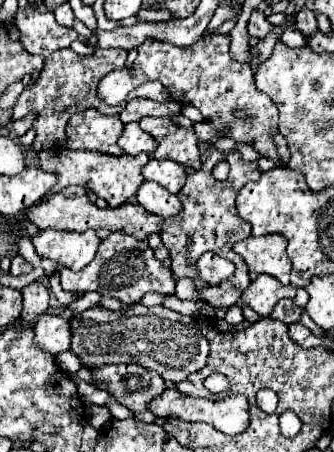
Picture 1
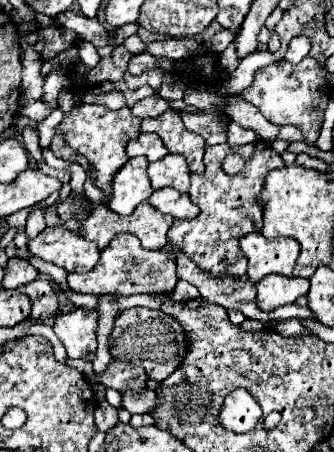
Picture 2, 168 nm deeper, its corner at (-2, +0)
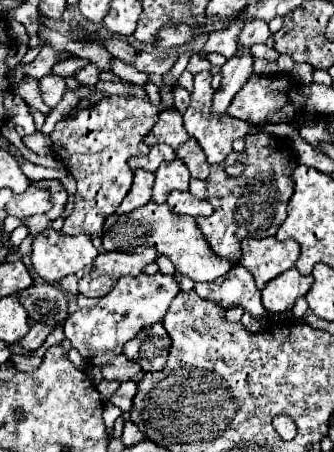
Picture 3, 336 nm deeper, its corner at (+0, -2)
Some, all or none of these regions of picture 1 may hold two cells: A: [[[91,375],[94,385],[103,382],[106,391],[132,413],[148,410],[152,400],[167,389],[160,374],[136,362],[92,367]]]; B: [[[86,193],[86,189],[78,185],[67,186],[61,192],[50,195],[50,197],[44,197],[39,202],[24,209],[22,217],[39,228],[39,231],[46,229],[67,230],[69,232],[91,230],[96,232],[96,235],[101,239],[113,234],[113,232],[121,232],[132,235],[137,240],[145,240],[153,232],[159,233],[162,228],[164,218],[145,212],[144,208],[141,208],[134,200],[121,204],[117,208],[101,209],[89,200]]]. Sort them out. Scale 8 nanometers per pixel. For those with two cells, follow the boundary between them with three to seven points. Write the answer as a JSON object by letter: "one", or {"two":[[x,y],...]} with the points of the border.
{"A":"one","B":"one"}

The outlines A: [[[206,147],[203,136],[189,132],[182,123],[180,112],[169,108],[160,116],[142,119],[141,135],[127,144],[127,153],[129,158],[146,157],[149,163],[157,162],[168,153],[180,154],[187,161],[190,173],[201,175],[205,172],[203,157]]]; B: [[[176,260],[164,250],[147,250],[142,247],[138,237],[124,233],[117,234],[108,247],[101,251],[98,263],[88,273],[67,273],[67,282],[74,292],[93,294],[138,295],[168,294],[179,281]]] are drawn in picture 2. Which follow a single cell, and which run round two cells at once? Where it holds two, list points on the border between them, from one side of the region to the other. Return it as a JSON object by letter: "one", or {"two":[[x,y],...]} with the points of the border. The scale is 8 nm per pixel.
{"A":{"two":[[141,133],[152,132],[156,134],[169,152]]},"B":"one"}

